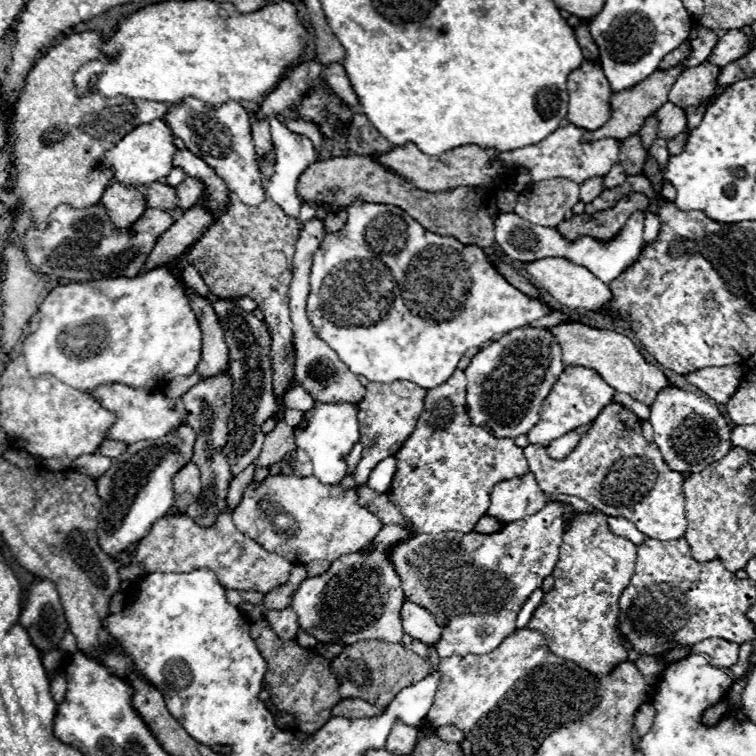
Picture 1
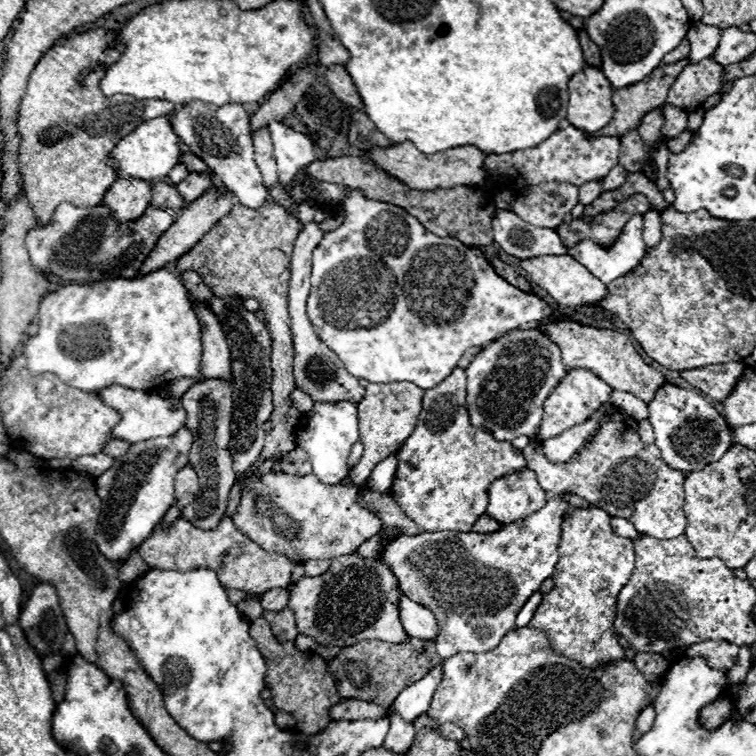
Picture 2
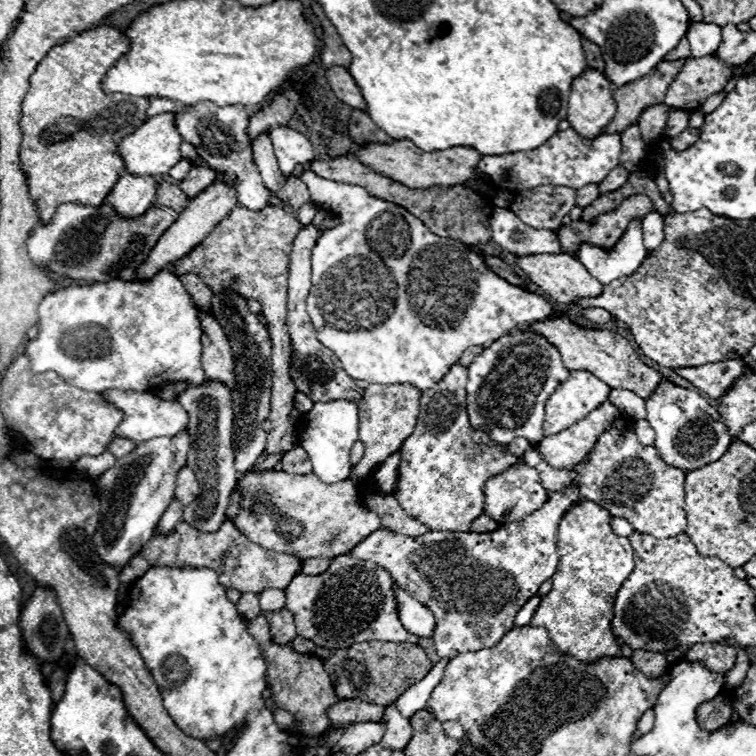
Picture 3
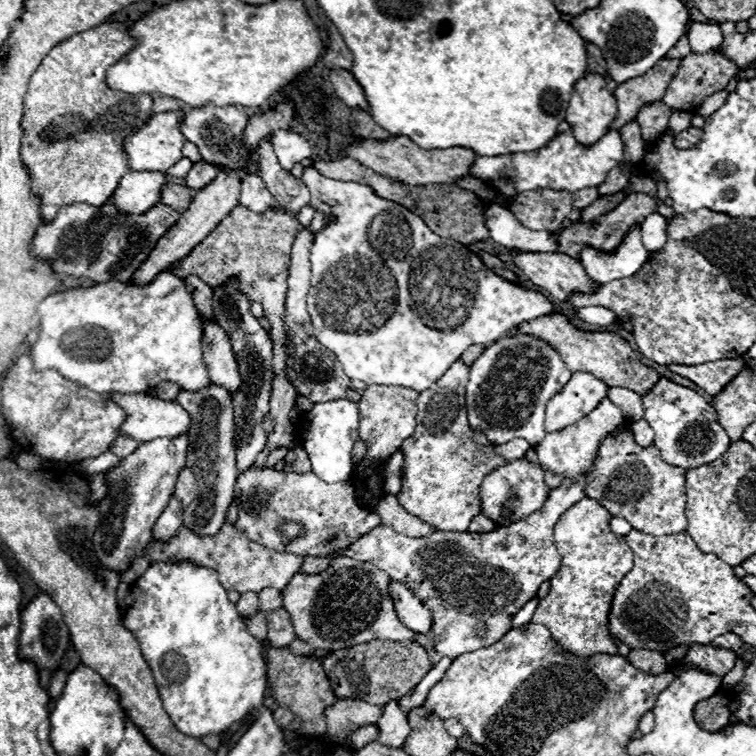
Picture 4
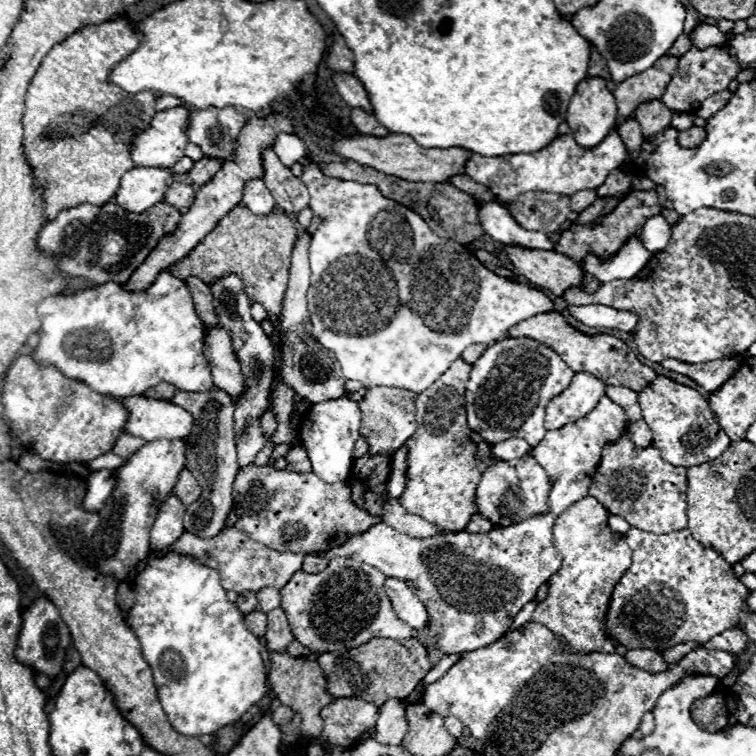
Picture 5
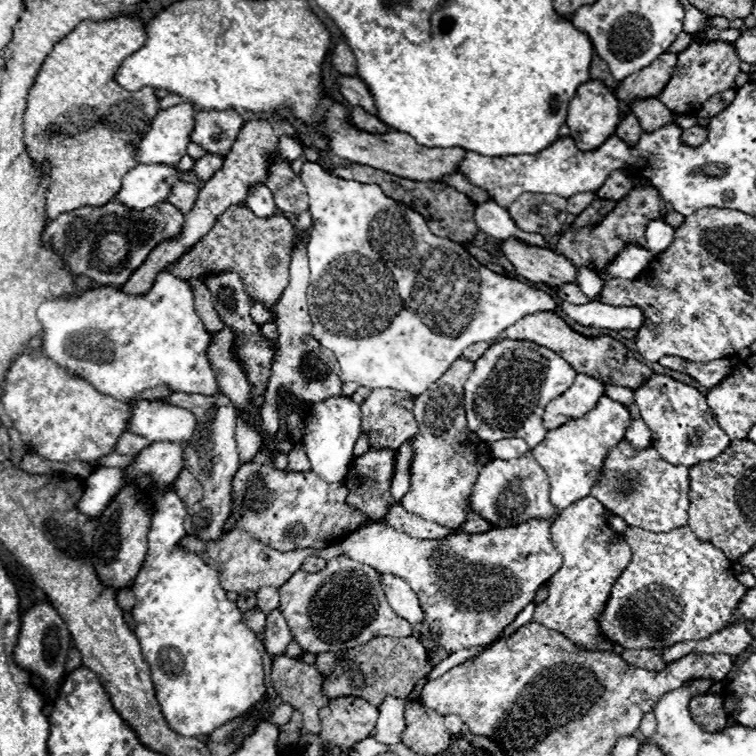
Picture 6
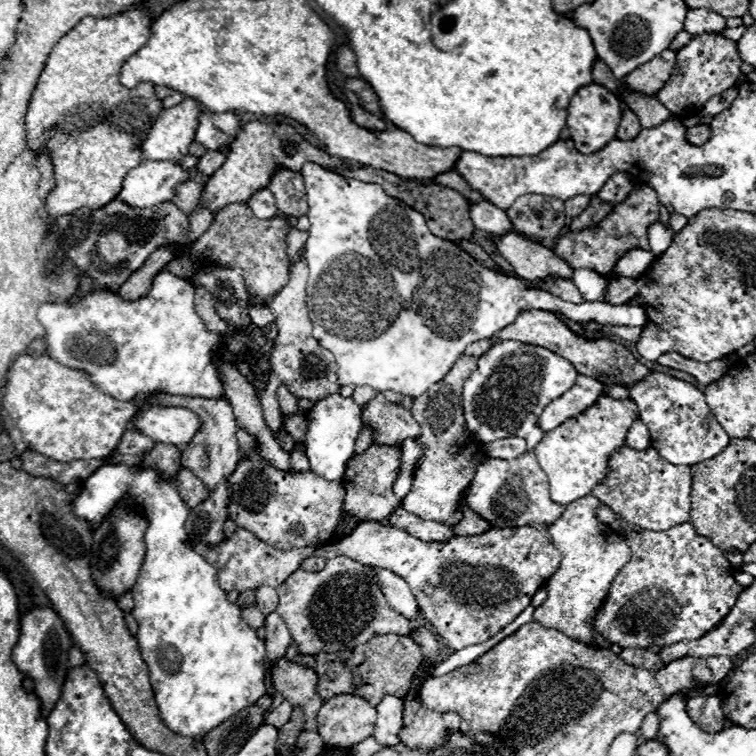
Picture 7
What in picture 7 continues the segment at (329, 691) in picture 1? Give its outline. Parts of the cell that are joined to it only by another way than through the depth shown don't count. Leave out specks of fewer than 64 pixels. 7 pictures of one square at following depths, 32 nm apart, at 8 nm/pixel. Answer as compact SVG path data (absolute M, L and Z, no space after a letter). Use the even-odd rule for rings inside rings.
M250 604L250 606L242 608L242 618L244 618L244 622L246 622L250 628L258 630L258 628L264 626L264 618L266 618L266 616L258 610L256 604ZM280 658L272 672L272 682L276 692L280 692L292 706L300 706L306 714L306 726L308 730L318 730L316 724L316 712L322 706L324 698L316 694L316 672L298 666L294 662L286 662Z

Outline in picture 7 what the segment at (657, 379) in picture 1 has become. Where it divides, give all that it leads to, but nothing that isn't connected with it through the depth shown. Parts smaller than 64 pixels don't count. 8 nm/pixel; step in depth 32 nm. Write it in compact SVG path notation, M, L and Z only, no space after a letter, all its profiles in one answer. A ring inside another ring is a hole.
M522 310L522 314L518 314L516 322L506 326L506 330L500 330L498 340L518 340L518 342L530 342L534 346L542 346L548 348L556 354L560 354L562 358L574 362L574 368L584 374L584 376L592 376L596 380L600 380L602 384L632 384L642 380L646 374L650 374L650 370L640 364L632 352L628 352L624 346L610 342L610 340L584 340L580 336L576 336L562 320L556 318L556 314L546 314L546 310Z

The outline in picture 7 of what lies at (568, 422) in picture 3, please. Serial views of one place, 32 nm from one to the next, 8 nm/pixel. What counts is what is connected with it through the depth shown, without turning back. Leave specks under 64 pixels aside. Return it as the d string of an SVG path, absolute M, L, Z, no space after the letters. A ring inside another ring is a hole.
M580 374L576 384L566 394L556 398L542 410L540 420L538 420L540 430L550 432L556 426L560 426L562 422L566 422L568 418L572 418L574 414L580 414L584 408L588 408L596 402L596 398L602 394L602 390L604 390L602 382Z

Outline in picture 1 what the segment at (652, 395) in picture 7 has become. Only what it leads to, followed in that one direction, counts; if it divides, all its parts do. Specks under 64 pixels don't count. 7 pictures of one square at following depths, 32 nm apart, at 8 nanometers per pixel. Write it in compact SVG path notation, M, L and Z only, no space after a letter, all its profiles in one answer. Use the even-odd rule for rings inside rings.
M668 386L656 394L654 404L650 406L648 422L654 428L654 444L660 448L664 462L682 474L702 472L708 464L718 462L732 448L732 428L724 414L720 414L706 398L676 386Z

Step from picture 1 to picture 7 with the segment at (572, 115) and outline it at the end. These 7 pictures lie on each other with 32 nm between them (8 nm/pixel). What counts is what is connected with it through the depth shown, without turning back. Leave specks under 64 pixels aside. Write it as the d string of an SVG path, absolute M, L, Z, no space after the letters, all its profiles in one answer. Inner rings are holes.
M592 82L578 90L578 94L570 100L570 106L568 106L568 130L570 130L570 138L578 152L594 154L602 150L610 140L616 138L616 130L622 118L620 106L622 106L620 98L608 92L606 88L602 88L600 84Z

